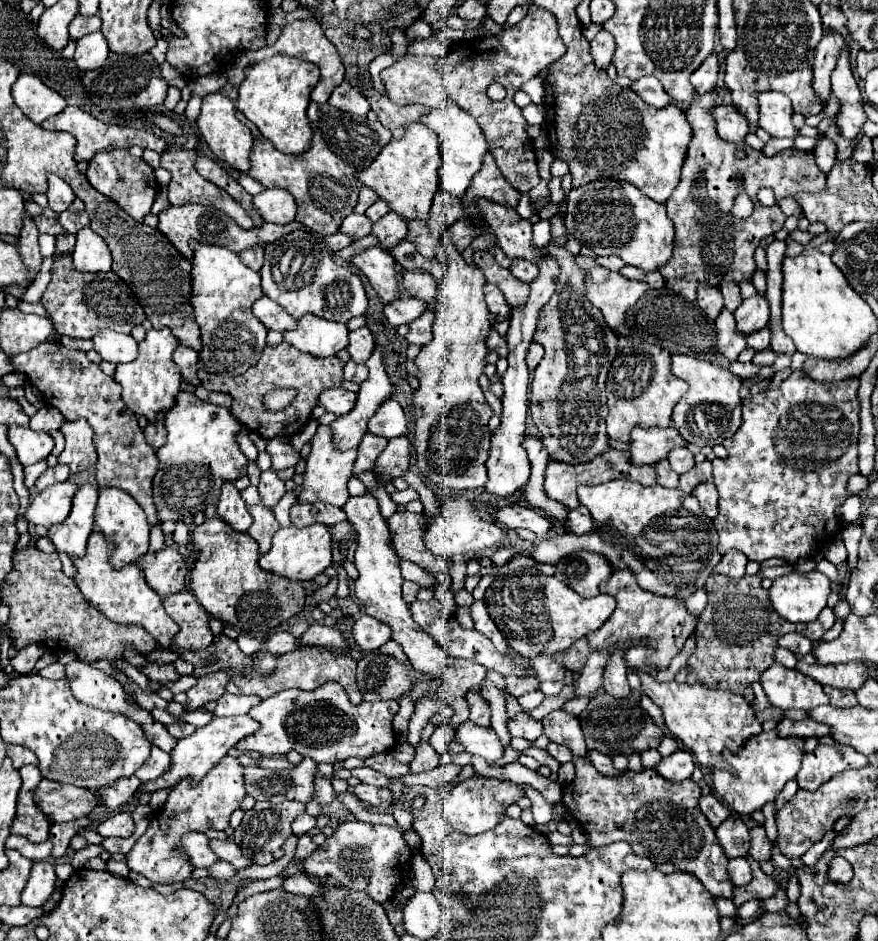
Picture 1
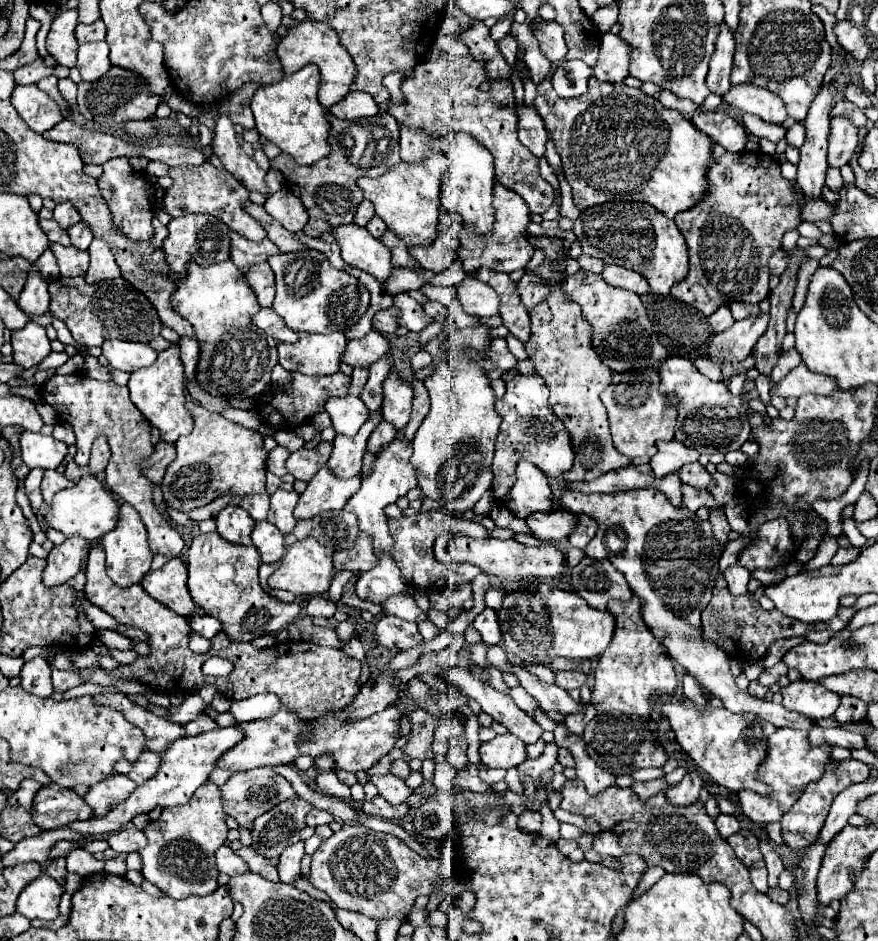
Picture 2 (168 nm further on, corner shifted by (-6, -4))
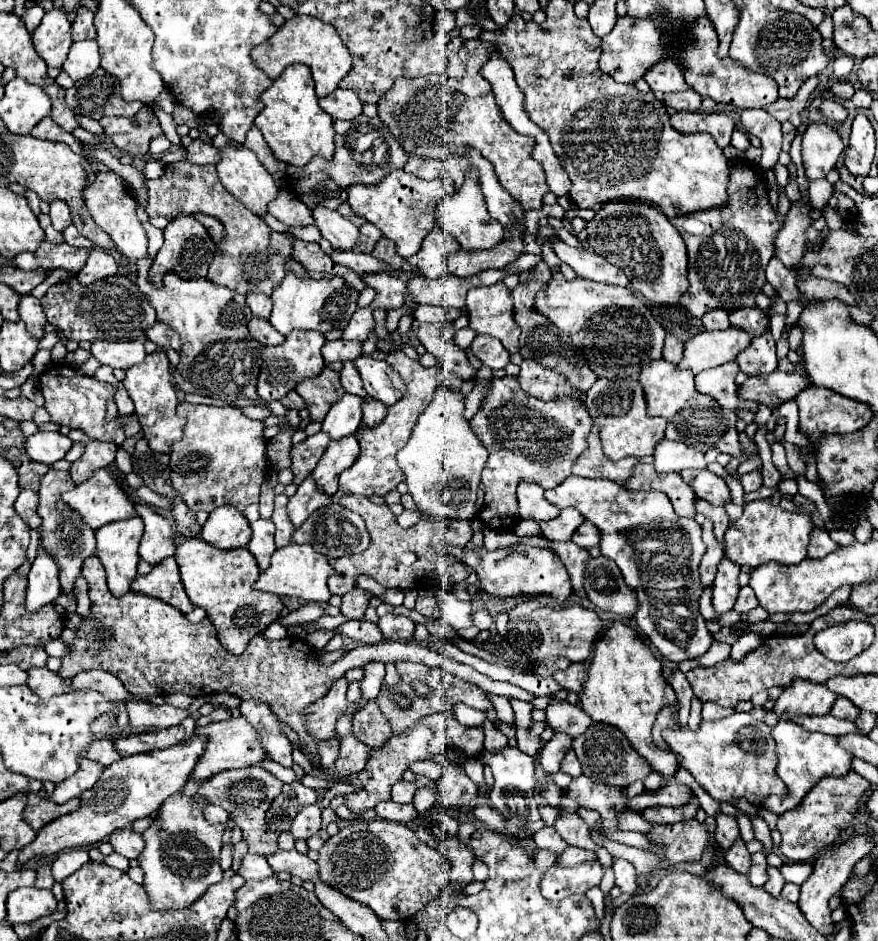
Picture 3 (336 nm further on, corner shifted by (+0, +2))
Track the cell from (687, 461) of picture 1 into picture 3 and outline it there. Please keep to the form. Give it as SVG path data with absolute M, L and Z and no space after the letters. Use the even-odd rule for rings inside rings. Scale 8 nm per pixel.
M707 468L705 470L683 470L681 478L693 488L693 492L699 498L705 498L717 506L723 506L725 502L731 500L725 480L709 472Z

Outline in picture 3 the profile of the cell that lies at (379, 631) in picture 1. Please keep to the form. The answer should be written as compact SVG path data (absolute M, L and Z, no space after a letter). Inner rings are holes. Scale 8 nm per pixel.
M385 614L377 622L381 634L385 640L401 640L409 642L415 632L415 624L407 616L395 616L395 614Z

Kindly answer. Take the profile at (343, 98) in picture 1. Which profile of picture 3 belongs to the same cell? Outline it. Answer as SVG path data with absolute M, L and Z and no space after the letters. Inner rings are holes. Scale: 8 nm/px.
M337 88L333 94L319 100L319 106L333 118L333 120L353 120L361 114L363 102L353 90Z

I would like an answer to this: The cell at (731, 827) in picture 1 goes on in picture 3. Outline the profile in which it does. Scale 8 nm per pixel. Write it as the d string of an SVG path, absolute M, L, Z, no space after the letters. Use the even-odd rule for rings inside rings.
M737 838L737 842L733 842L733 846L725 852L725 862L739 874L747 874L749 866L751 866L751 854L745 848L745 842L741 838Z

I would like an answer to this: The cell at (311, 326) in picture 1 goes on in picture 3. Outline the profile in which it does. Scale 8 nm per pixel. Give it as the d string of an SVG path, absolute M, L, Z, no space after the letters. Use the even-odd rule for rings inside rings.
M293 330L281 346L265 346L261 350L263 364L257 384L257 394L263 400L281 400L289 390L295 388L303 378L313 378L325 368L325 360L321 356L321 346L325 344L325 336L313 330Z

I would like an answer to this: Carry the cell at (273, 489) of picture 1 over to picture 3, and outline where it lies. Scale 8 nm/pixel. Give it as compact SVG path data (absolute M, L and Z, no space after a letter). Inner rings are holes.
M285 494L275 496L275 510L273 510L273 518L271 520L275 522L275 528L277 528L277 532L275 532L275 544L277 544L277 548L283 548L285 544L289 544L291 534L295 530L295 526L291 524L291 520L287 516L285 506L287 506L287 496Z

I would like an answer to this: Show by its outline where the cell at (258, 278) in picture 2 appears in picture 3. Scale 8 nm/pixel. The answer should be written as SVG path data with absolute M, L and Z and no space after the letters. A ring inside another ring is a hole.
M251 292L247 296L247 306L259 318L267 318L271 314L271 298L263 292Z

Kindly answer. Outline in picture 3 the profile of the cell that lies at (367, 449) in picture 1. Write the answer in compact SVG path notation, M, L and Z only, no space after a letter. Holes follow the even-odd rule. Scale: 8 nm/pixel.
M369 396L363 400L363 424L367 428L379 426L383 422L385 414L387 414L387 408L381 402L377 402L377 400L369 398Z

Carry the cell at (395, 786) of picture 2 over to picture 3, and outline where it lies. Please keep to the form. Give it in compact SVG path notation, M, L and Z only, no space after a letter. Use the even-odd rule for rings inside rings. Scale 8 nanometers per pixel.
M405 780L395 782L395 784L393 784L393 790L391 790L391 800L393 800L393 802L399 802L399 804L411 802L415 790L417 790L415 782L405 782Z

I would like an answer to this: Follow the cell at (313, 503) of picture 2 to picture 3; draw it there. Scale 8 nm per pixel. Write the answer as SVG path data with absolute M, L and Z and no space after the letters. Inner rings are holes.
M307 476L303 480L303 484L297 488L297 492L289 498L289 504L287 504L287 512L289 512L289 518L291 522L297 526L301 526L305 522L305 518L309 518L317 508L321 506L327 506L331 504L333 496L327 496L323 494L317 484L313 482L311 476Z

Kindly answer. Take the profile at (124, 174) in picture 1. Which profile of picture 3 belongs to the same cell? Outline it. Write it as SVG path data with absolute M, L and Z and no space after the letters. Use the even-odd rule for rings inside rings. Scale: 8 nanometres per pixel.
M111 170L109 172L99 172L97 180L91 186L85 188L83 196L85 196L85 202L87 202L89 210L91 210L93 220L111 236L111 240L115 242L117 250L125 258L135 262L135 260L139 260L141 256L147 254L149 238L147 238L147 234L143 230L143 224L137 218L137 204L135 204L133 196L129 194L129 190L125 188L123 178L119 174L115 174Z

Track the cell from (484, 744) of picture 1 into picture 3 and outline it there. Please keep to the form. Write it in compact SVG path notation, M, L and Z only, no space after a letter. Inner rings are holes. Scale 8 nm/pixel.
M505 746L503 750L483 750L481 754L477 754L477 760L485 766L489 766L493 770L495 776L495 784L491 788L491 804L509 820L515 820L519 816L527 816L527 800L533 798L533 790L535 790L535 762L531 756L527 756L525 752L521 752L517 746Z

